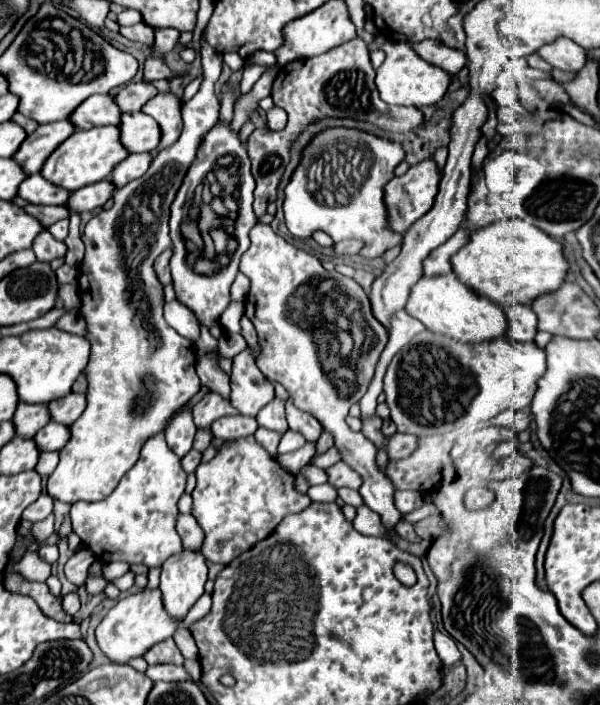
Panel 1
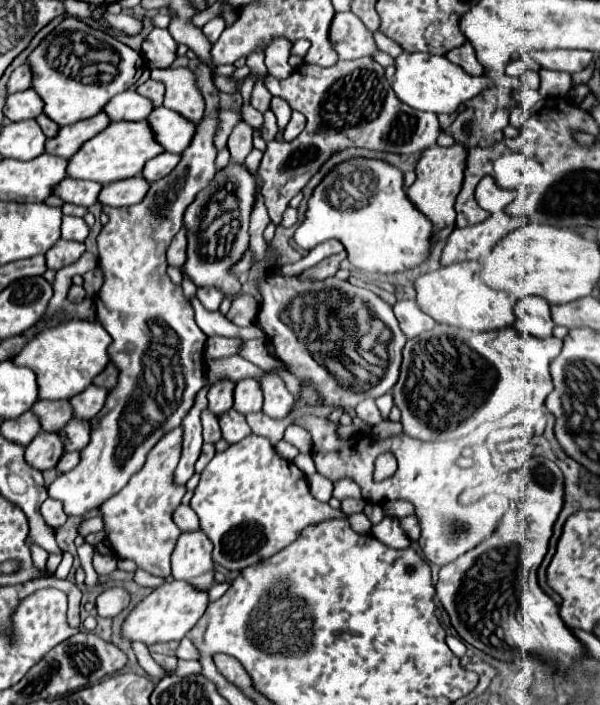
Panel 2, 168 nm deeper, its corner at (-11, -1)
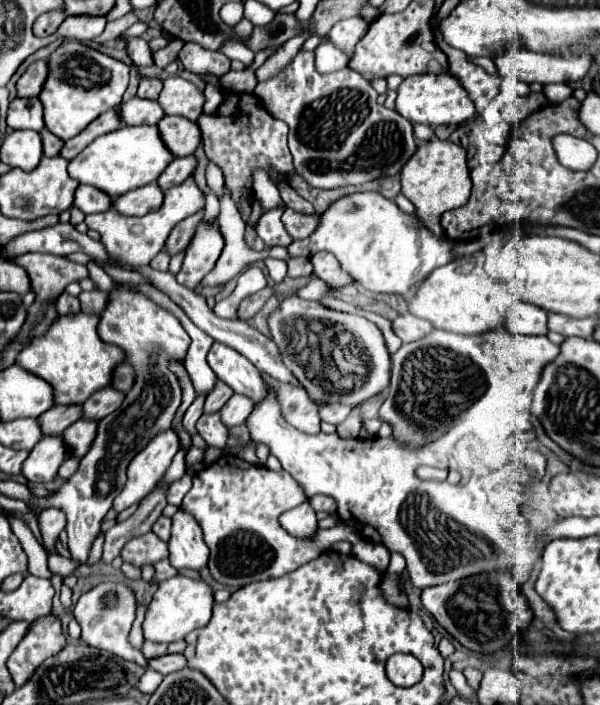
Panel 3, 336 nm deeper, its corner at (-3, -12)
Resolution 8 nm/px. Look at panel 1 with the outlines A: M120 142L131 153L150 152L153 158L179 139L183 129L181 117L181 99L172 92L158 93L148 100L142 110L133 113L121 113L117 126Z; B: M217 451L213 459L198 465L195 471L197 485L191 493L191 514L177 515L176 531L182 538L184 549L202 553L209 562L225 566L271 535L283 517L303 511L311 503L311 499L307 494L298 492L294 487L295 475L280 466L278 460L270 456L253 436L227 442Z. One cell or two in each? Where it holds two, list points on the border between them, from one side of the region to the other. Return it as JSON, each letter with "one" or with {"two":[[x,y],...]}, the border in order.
{"A":{"two":[[140,110],[150,116],[159,126],[158,145],[149,151]]},"B":{"two":[[191,514],[204,533],[200,551]]}}

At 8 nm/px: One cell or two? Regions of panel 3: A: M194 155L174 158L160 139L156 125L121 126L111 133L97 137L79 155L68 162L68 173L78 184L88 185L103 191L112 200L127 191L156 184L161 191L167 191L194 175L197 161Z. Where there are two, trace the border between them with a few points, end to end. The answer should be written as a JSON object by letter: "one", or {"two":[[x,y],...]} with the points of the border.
{"A":{"two":[[173,157],[164,169],[154,181]]}}

